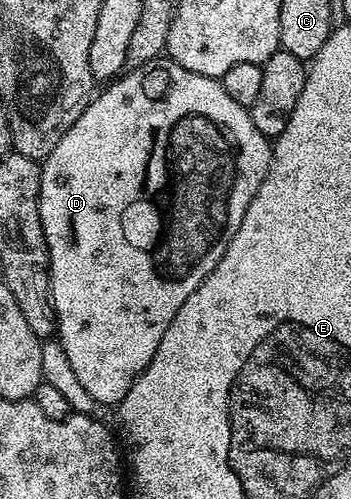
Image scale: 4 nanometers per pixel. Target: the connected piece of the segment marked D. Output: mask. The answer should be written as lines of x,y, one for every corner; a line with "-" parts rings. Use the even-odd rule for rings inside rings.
170,59
150,61
124,72
104,89
107,90
100,97
98,94
88,101
81,119
77,119
77,123
69,127
69,131
55,144
47,160
42,162
39,175
39,214
51,264
51,305
55,309
57,340
65,355
69,355
69,364
77,374
77,380
85,386
85,391
89,391
89,395
93,395
100,406
115,407
125,399
131,384
143,374
145,367
153,359
167,325
175,318
175,312
179,310
181,303
185,303
185,299
193,295
196,287
211,274
213,267
217,267
221,255
225,255
233,235
237,235
237,227
241,227
241,219
245,219
249,203
253,203
253,195
257,195
261,183
267,178
267,172
271,170
273,145
269,138
257,131
257,127
253,127
249,110
225,95
222,80
197,75

